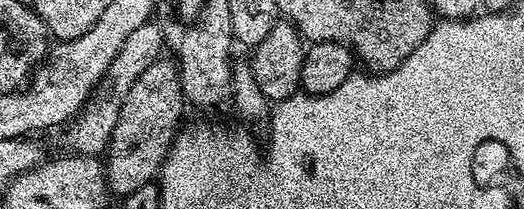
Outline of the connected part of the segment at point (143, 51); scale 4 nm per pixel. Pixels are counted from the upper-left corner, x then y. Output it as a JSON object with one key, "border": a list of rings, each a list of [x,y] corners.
{"border":[[[150,22],[139,26],[139,30],[131,30],[131,34],[127,34],[127,42],[123,42],[119,54],[115,54],[115,62],[111,62],[111,66],[105,71],[105,77],[98,84],[97,91],[89,97],[89,101],[68,125],[69,144],[73,147],[70,149],[74,153],[100,157],[108,149],[109,139],[113,137],[115,130],[115,122],[119,122],[121,107],[127,98],[127,90],[135,86],[135,78],[139,78],[139,74],[143,74],[147,66],[162,59],[165,51],[165,36],[161,32],[160,23]]]}

